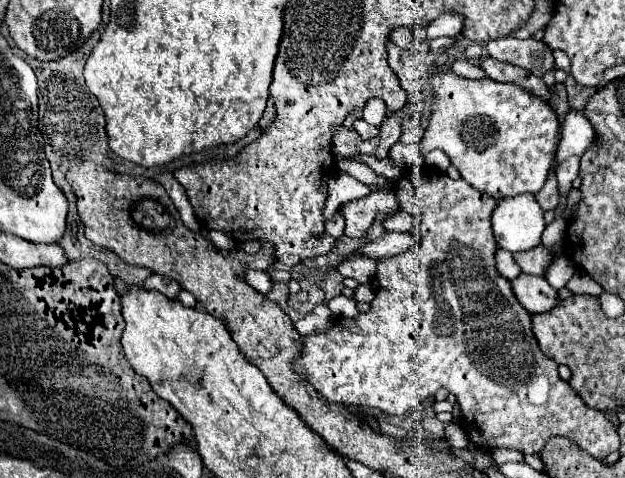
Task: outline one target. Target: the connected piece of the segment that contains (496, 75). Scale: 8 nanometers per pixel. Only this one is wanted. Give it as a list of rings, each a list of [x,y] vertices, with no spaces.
[[[483,58],[481,60],[481,68],[489,74],[491,80],[495,82],[511,82],[517,84],[525,90],[529,90],[531,94],[539,96],[543,102],[551,102],[551,92],[545,86],[545,82],[533,74],[529,74],[529,70],[521,70],[519,66],[507,64],[507,62],[499,62],[495,58]]]

